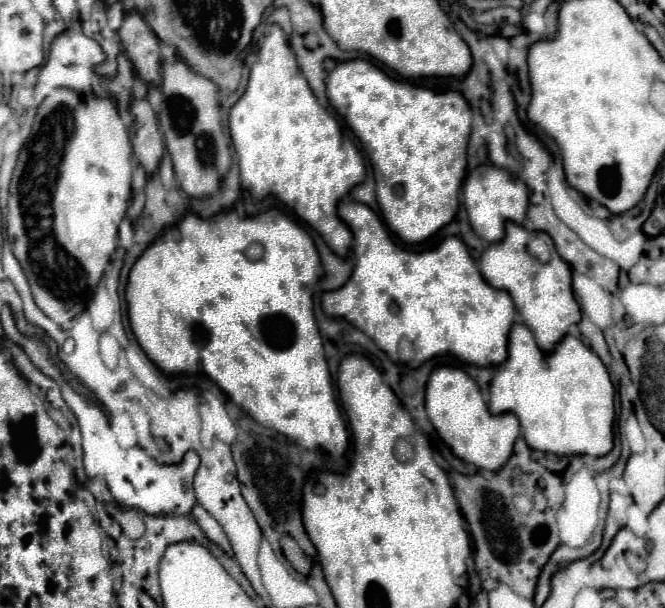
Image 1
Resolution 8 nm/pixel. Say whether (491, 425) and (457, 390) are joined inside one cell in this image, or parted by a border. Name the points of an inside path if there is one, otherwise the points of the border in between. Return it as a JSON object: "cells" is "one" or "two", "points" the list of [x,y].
{"cells":"one","points":[[484,415],[464,407]]}

